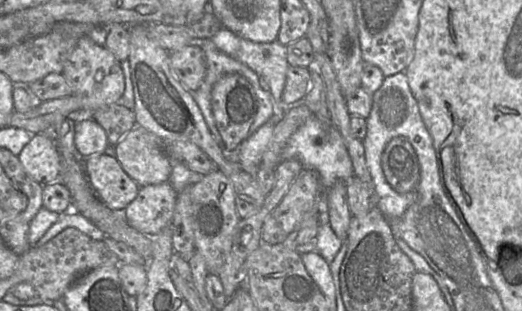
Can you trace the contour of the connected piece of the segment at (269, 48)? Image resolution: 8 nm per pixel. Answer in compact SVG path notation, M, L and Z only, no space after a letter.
M224 27L211 37L211 41L220 51L247 65L259 77L267 80L278 110L288 108L281 103L286 73L290 66L287 61L286 45L278 40L270 43L247 40Z

